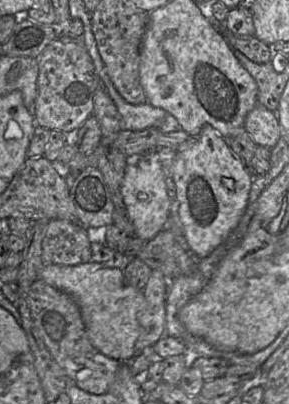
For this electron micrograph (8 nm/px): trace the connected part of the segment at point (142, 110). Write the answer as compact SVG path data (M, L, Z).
M106 82L105 86L121 116L122 130L141 131L150 127L160 128L166 116L171 115L162 108L153 107L149 102L138 105L128 103L112 82Z

